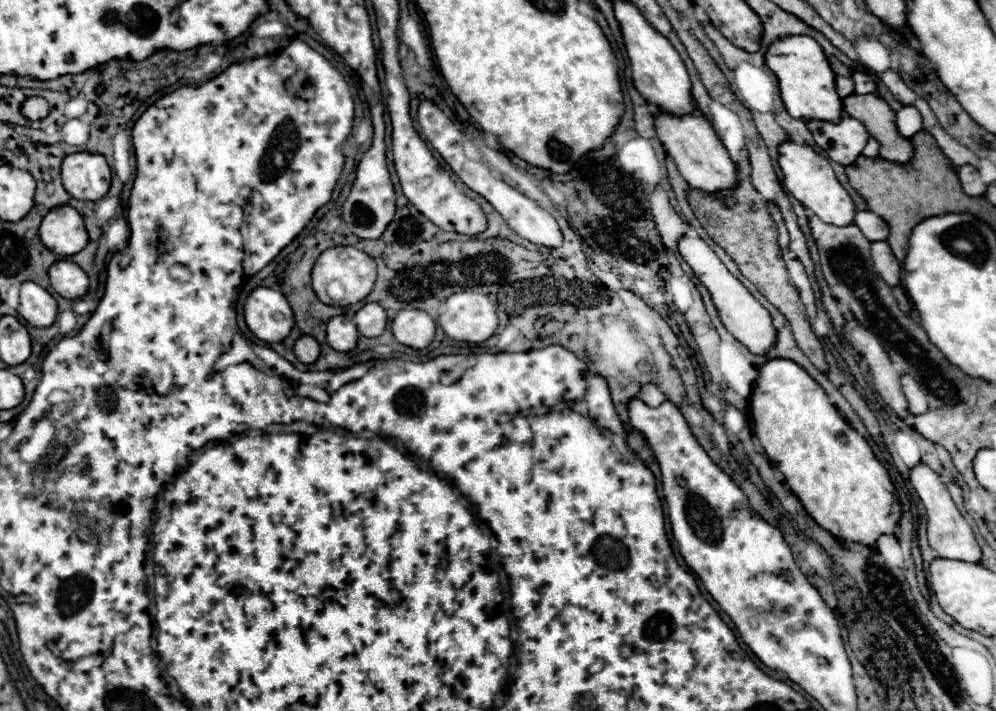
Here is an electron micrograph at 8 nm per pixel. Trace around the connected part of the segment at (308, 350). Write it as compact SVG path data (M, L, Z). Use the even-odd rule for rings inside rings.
M302 335L302 337L296 341L296 345L294 345L294 355L296 355L296 359L298 359L300 363L310 365L310 363L314 363L314 361L318 359L318 355L320 355L320 345L318 345L318 341L316 341L314 337Z

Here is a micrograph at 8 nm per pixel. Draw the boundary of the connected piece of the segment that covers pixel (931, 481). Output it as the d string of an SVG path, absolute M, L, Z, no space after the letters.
M918 463L916 467L910 469L910 483L914 485L926 515L928 515L928 543L930 547L940 555L940 557L948 557L948 559L962 559L962 561L980 561L980 547L976 543L976 537L970 529L970 525L966 523L966 519L960 515L960 511L956 509L954 501L950 499L946 485L938 479L938 475L924 463Z

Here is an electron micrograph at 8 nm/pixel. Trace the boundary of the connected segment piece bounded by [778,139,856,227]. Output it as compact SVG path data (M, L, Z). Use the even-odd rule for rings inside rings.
M786 139L784 143L780 143L778 153L780 153L778 163L784 173L784 189L788 195L796 197L806 209L810 209L824 223L838 225L838 227L852 223L852 213L856 211L854 203L846 193L846 189L838 183L830 167L830 161L824 155L814 151L814 147L810 147L808 143L796 143L792 139Z

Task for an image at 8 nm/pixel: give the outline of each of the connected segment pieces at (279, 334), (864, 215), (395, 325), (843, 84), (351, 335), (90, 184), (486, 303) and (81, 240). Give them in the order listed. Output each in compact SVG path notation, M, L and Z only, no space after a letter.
M256 287L248 295L244 319L248 329L266 343L282 341L294 325L294 315L286 297L270 287Z
M856 211L854 225L860 227L866 239L870 241L884 241L888 237L888 225L884 219L874 215L872 211Z
M402 309L392 321L392 333L398 343L412 349L424 349L434 339L436 323L426 311Z
M838 75L838 77L836 77L836 93L840 95L840 99L844 99L846 95L850 95L852 91L854 91L854 89L852 89L852 79Z
M336 315L326 323L326 339L328 339L330 347L336 351L354 349L358 337L360 335L358 335L356 325L344 315Z
M72 153L62 161L64 189L82 201L102 199L110 189L110 167L98 153Z
M460 291L444 301L444 311L440 313L438 323L454 341L482 343L494 335L498 317L486 295Z
M70 205L50 209L40 225L42 243L58 255L74 255L88 243L88 233L80 213Z

